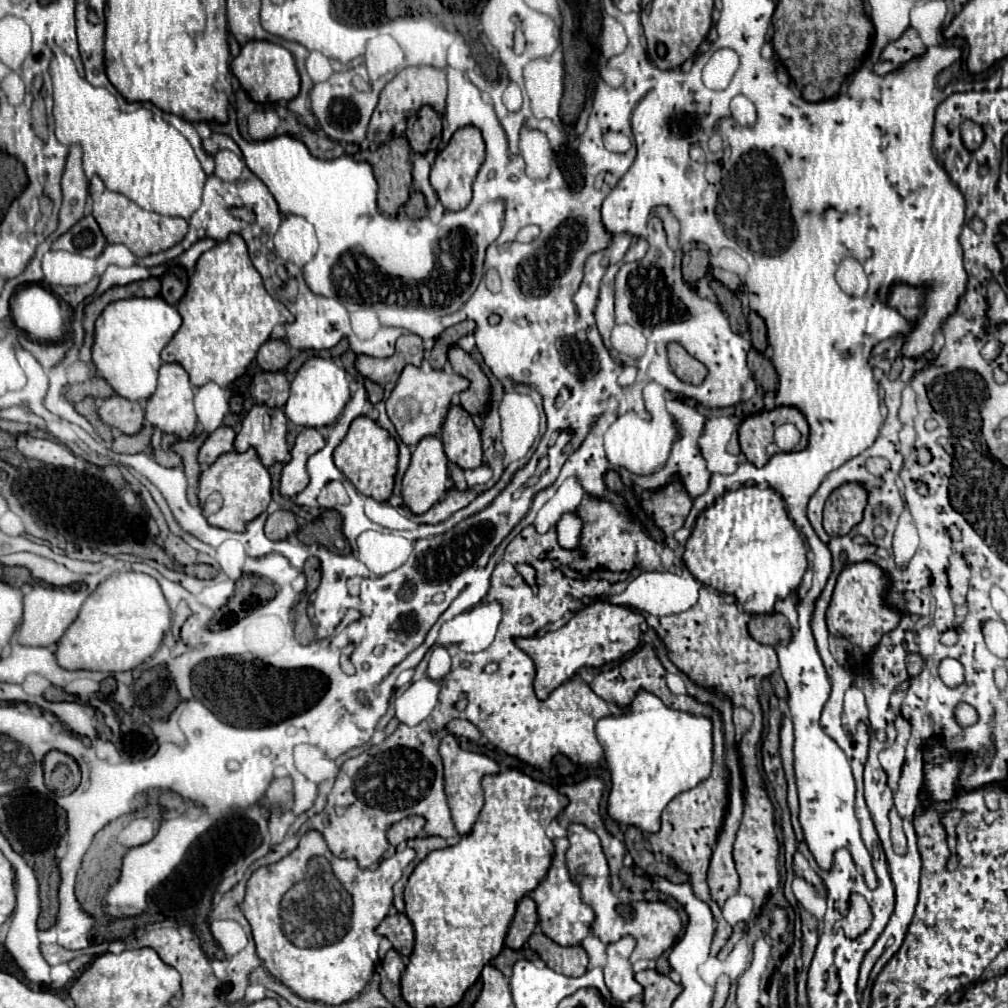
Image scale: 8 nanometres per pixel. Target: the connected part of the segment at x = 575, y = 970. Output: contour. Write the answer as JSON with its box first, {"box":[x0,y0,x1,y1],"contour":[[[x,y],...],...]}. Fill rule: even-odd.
{"box":[529,929,587,977],"contour":[[[539,929],[529,937],[529,947],[557,973],[579,977],[587,971],[587,955],[583,947],[561,947]]]}

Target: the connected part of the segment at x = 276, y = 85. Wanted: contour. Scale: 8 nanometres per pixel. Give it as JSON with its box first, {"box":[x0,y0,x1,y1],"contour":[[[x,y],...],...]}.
{"box":[231,41,299,103],"contour":[[[249,41],[241,47],[239,55],[231,61],[231,69],[237,75],[241,87],[249,93],[255,103],[277,103],[281,99],[289,101],[299,91],[299,75],[295,69],[293,55],[275,43],[269,41]]]}

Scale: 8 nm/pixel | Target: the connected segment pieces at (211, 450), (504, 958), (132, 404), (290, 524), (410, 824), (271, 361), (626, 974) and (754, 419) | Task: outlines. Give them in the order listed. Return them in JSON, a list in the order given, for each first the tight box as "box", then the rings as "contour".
[{"box":[199,427,235,465],"contour":[[[217,427],[201,445],[199,449],[199,463],[201,465],[211,465],[219,455],[233,451],[233,441],[235,441],[235,431],[231,427]]]},{"box":[491,947,527,977],"contour":[[[503,947],[503,951],[491,961],[505,977],[511,977],[511,967],[515,965],[515,961],[519,959],[525,959],[527,957],[527,951],[525,949],[519,949],[519,951],[513,951],[509,947]]]},{"box":[99,395,145,435],"contour":[[[111,395],[103,399],[99,407],[99,417],[113,429],[125,433],[125,435],[135,435],[143,427],[145,413],[137,401],[129,401],[119,395]]]},{"box":[265,509,297,541],"contour":[[[279,509],[279,511],[271,513],[265,521],[265,535],[273,541],[287,539],[295,531],[297,531],[297,523],[295,523],[295,515],[291,511]]]},{"box":[387,815,425,847],"contour":[[[411,815],[411,817],[405,817],[397,823],[393,823],[389,829],[387,829],[387,839],[393,847],[397,847],[399,843],[415,837],[425,825],[425,819],[419,817],[419,815]]]},{"box":[257,339,291,371],"contour":[[[269,339],[261,345],[261,349],[257,351],[257,365],[263,371],[281,371],[285,369],[285,365],[291,359],[291,351],[289,345],[281,339]]]},{"box":[603,935,643,1003],"contour":[[[629,935],[607,947],[609,961],[603,973],[605,973],[605,983],[617,1003],[625,1003],[629,999],[643,995],[643,987],[635,981],[629,961],[633,949],[635,949],[635,939]]]},{"box":[739,407,809,467],"contour":[[[775,407],[771,411],[753,413],[741,421],[739,445],[747,461],[751,461],[755,467],[763,467],[775,453],[781,451],[773,441],[773,431],[775,425],[783,425],[783,423],[793,423],[801,431],[801,441],[795,447],[795,451],[807,447],[809,425],[803,413],[797,407]]]}]

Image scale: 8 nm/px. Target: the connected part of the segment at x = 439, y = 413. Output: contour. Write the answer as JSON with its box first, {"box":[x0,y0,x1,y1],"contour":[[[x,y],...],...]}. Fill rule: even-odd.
{"box":[385,365,469,447],"contour":[[[405,365],[389,399],[385,401],[387,415],[397,429],[397,435],[405,445],[415,447],[425,435],[437,435],[441,431],[441,423],[445,421],[447,409],[453,399],[469,387],[469,381],[447,365],[443,369],[421,369],[415,365]]]}

